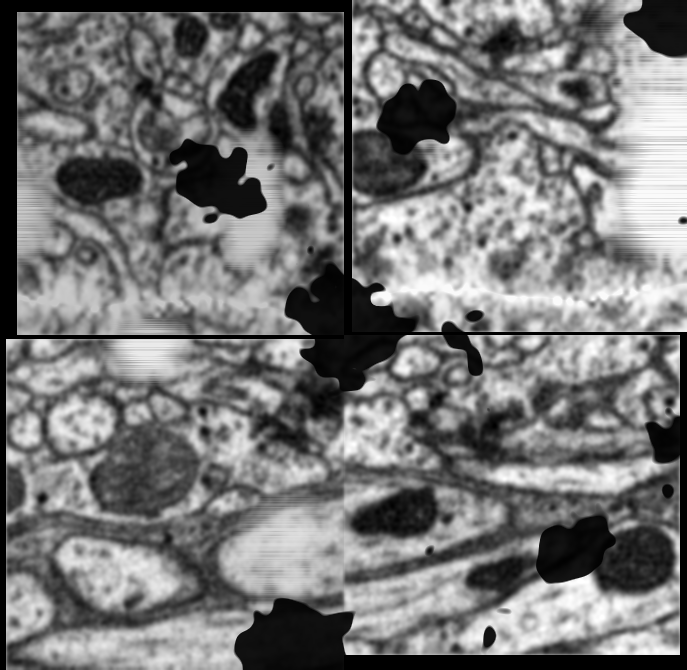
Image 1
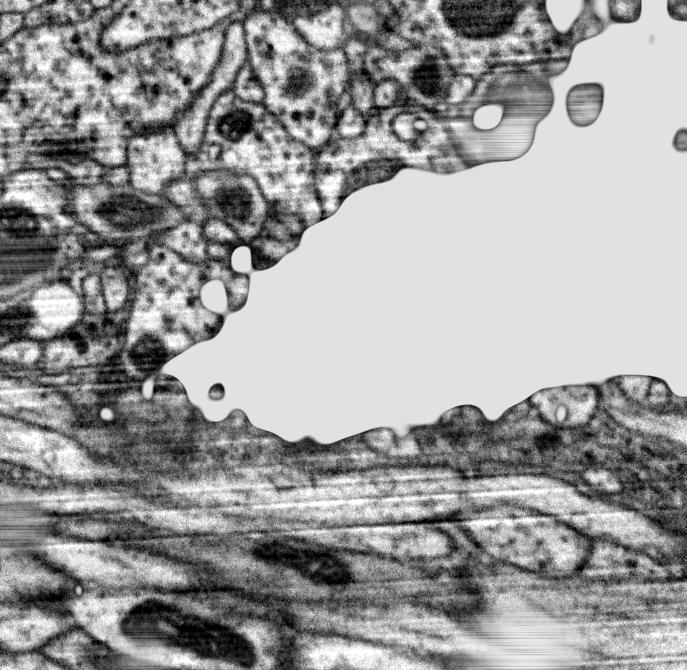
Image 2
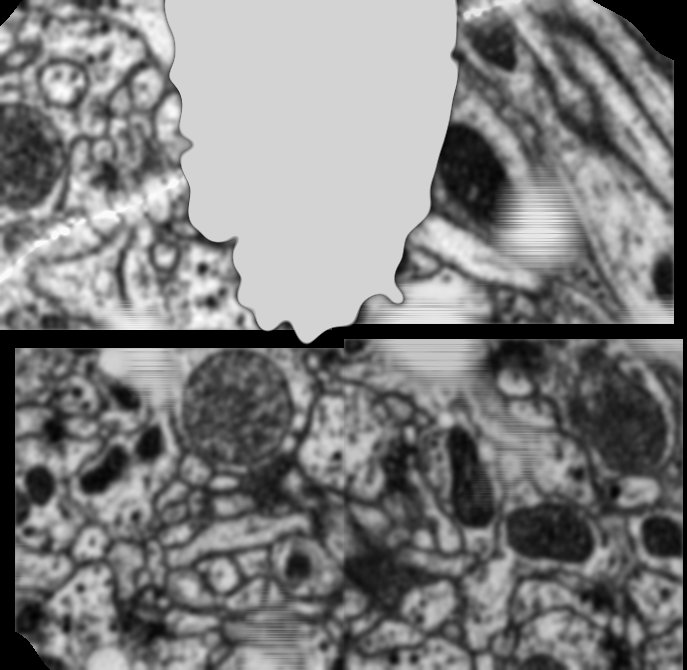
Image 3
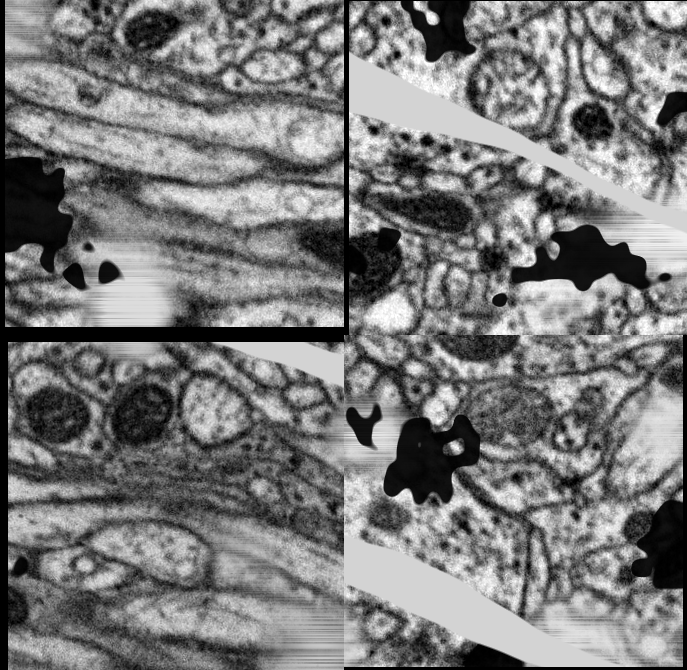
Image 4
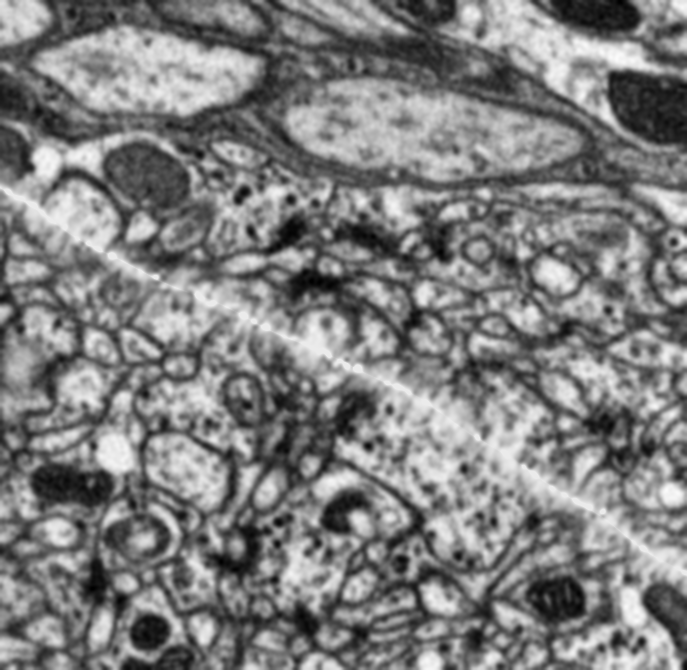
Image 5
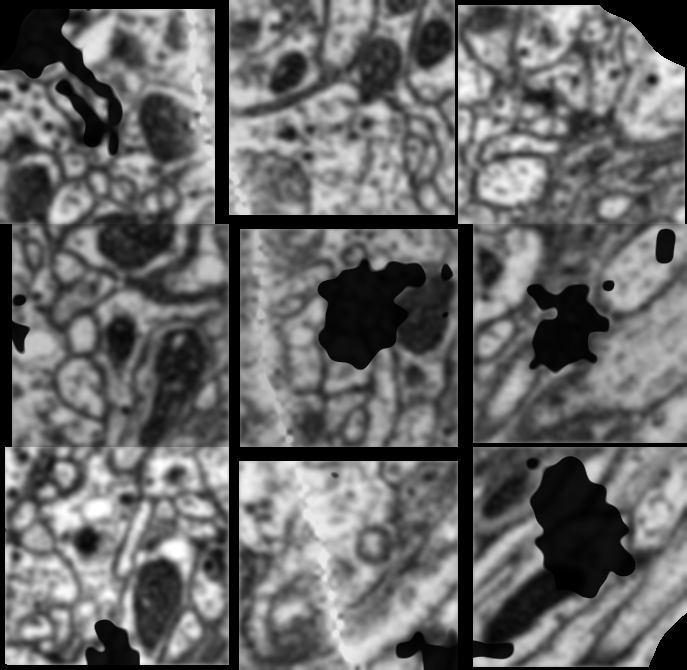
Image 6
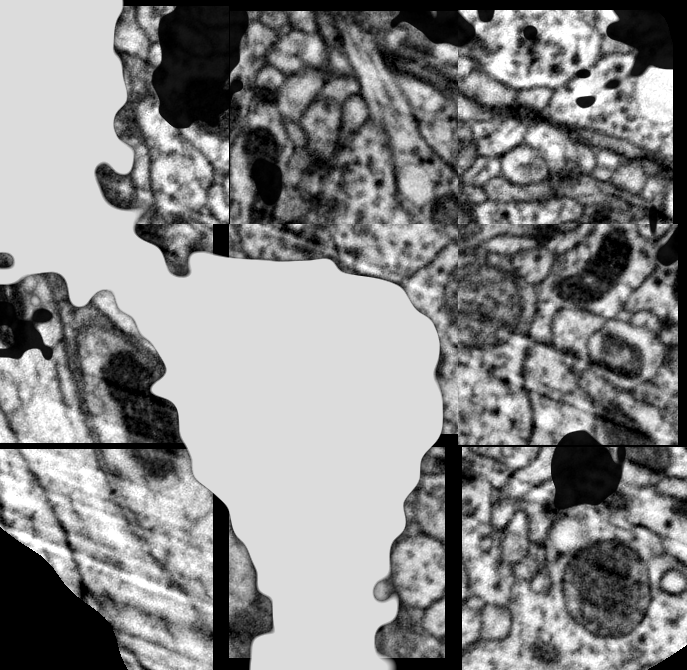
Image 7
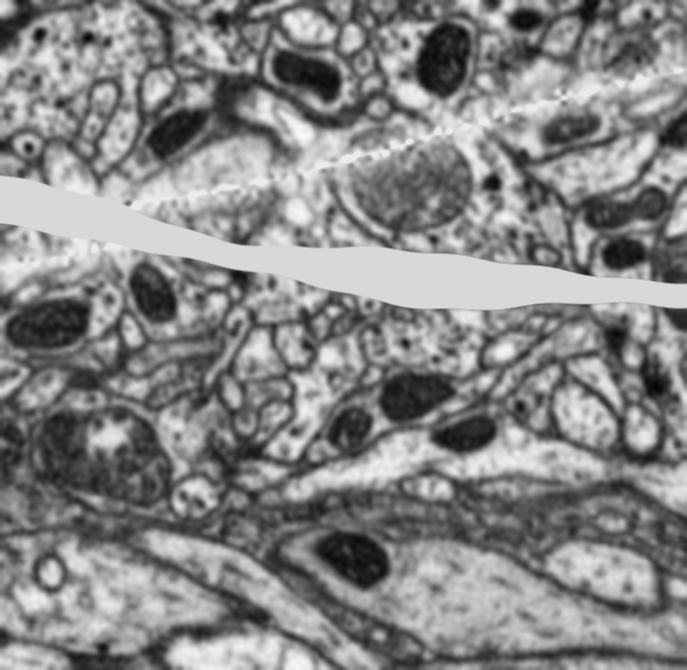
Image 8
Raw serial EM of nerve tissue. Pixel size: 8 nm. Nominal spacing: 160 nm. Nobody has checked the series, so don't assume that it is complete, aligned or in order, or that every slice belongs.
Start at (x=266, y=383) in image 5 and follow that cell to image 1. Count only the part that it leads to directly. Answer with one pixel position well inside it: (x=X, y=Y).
(x=293, y=239)

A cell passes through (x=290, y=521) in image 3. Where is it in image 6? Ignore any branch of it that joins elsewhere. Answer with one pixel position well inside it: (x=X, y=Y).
(x=177, y=363)

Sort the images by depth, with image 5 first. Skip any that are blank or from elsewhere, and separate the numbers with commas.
5, 1, 7, 3, 8, 6, 2, 4

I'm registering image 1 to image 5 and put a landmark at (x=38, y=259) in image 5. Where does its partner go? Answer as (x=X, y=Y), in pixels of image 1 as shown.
(x=17, y=395)

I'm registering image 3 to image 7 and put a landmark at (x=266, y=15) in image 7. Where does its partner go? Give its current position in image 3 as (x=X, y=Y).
(x=502, y=636)

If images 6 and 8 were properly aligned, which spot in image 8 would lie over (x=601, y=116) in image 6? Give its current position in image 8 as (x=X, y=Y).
(x=676, y=450)

